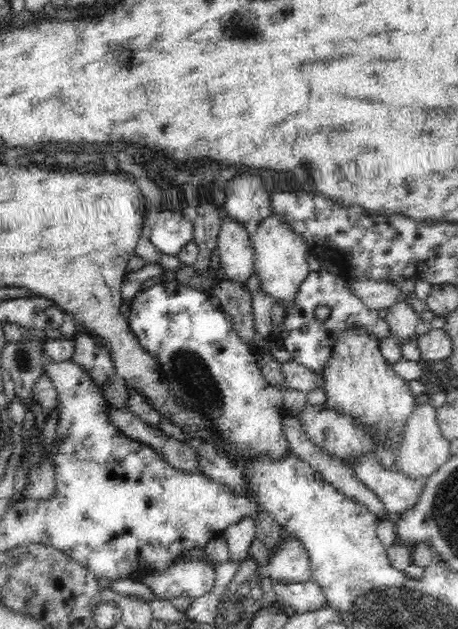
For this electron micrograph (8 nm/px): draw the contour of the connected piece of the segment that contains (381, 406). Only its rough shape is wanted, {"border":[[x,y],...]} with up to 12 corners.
{"border":[[360,325],[339,332],[325,404],[404,436],[419,398]]}

